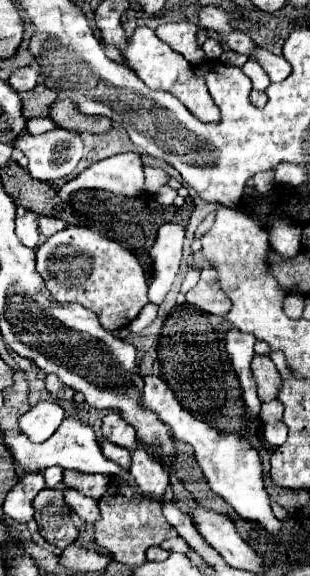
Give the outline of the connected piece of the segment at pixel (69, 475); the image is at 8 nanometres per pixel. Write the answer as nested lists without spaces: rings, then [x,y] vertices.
[[[65,470],[65,476],[63,476],[63,484],[67,488],[73,488],[73,490],[79,490],[81,494],[93,498],[93,500],[99,500],[109,484],[111,484],[111,478],[105,476],[105,474],[85,474],[85,472],[69,472]]]

